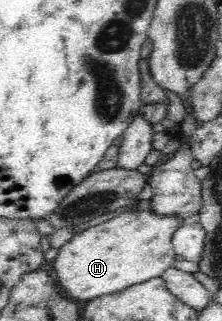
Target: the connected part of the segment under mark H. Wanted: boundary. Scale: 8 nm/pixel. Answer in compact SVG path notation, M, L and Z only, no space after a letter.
M133 210L103 224L76 233L59 249L49 265L64 289L64 295L88 302L104 294L118 292L132 284L140 284L162 276L177 258L173 234L184 226L178 214L158 214L155 210Z

